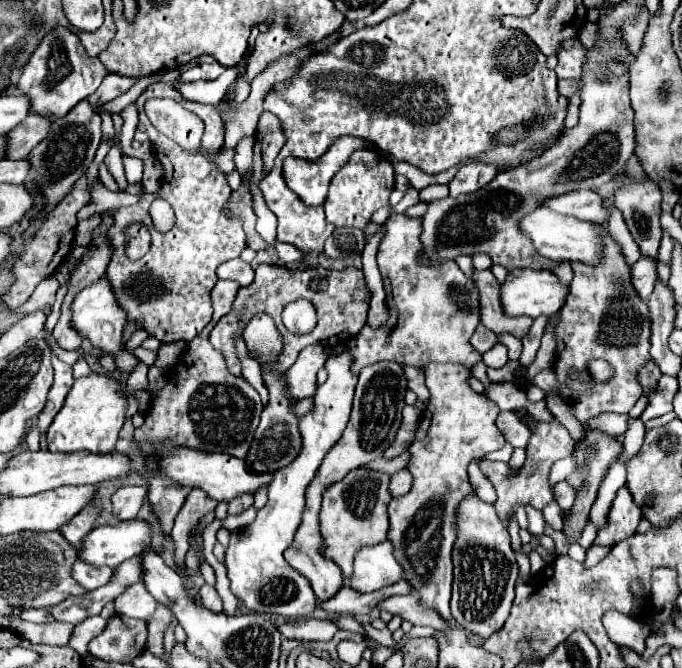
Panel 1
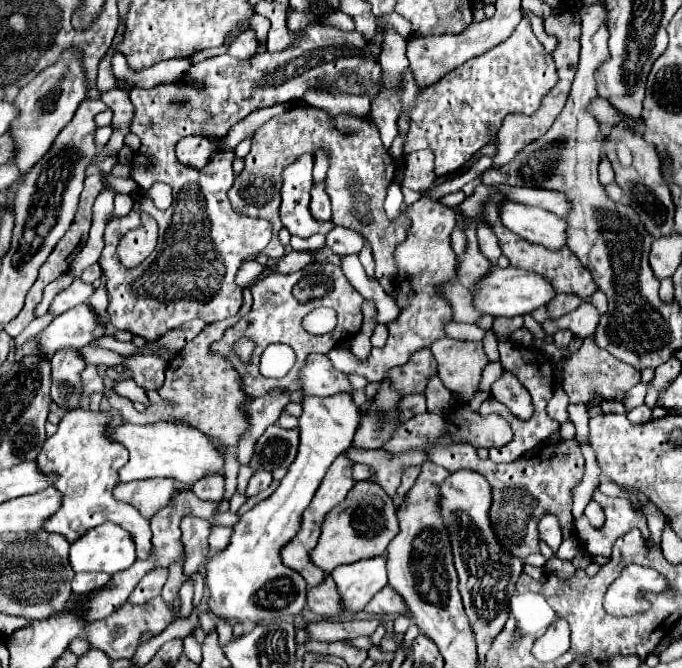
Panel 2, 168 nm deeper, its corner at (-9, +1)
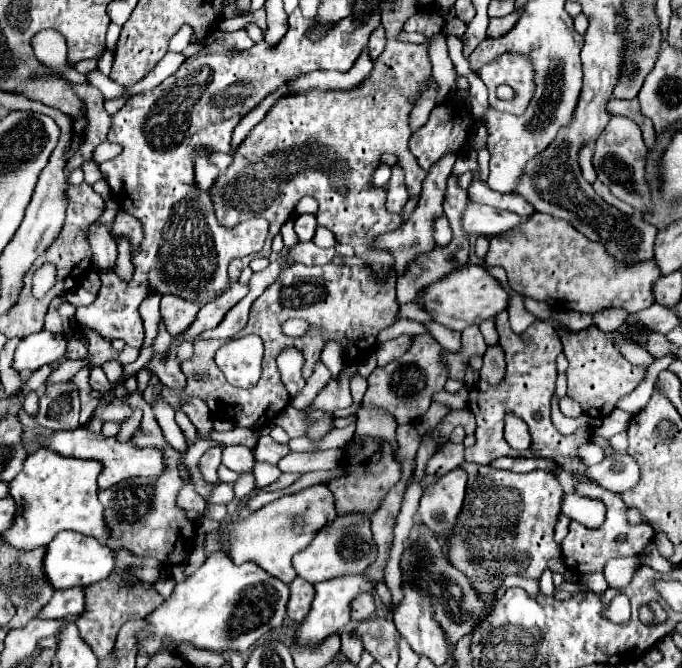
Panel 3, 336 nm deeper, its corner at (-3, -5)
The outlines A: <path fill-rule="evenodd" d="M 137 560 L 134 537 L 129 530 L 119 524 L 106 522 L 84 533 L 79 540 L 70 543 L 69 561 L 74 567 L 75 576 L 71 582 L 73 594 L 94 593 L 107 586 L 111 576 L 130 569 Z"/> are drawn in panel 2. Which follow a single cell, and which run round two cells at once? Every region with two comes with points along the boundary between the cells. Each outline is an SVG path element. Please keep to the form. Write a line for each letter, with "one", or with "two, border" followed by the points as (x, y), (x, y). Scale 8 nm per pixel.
A: two, border (76, 572), (103, 571), (111, 575)

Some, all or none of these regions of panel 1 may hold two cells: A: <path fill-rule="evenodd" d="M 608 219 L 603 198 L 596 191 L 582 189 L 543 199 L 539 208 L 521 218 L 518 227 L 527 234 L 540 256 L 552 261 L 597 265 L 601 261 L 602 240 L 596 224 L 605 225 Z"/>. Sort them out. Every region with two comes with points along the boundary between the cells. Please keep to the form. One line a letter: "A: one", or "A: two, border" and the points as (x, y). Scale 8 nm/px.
A: two, border (540, 205), (550, 207), (565, 215), (592, 221), (595, 224)

